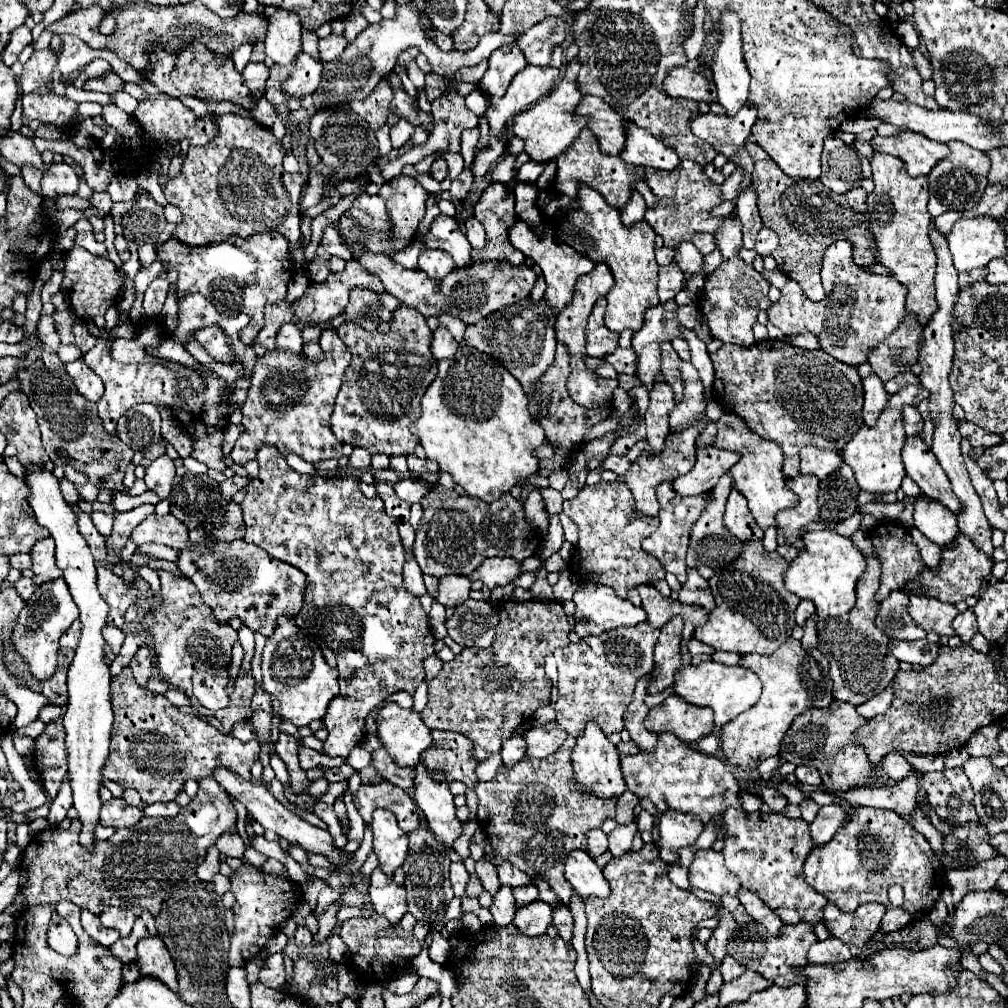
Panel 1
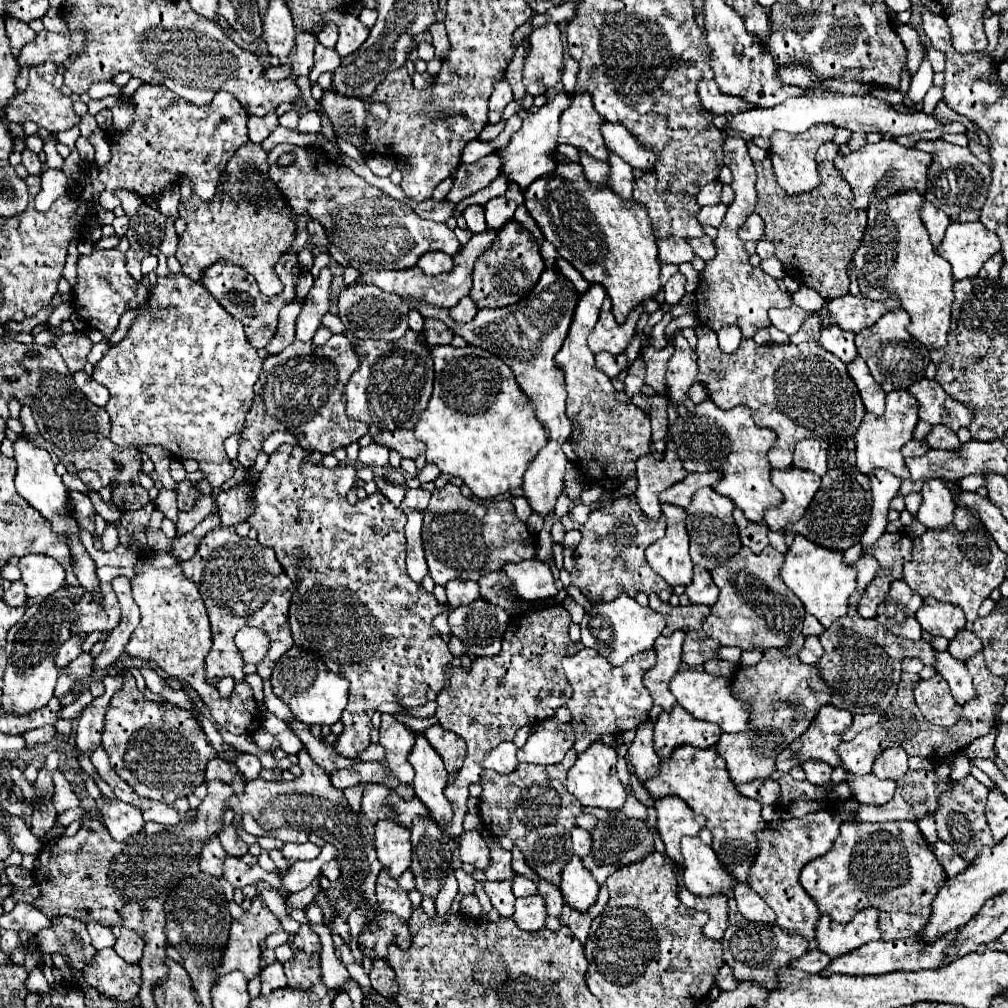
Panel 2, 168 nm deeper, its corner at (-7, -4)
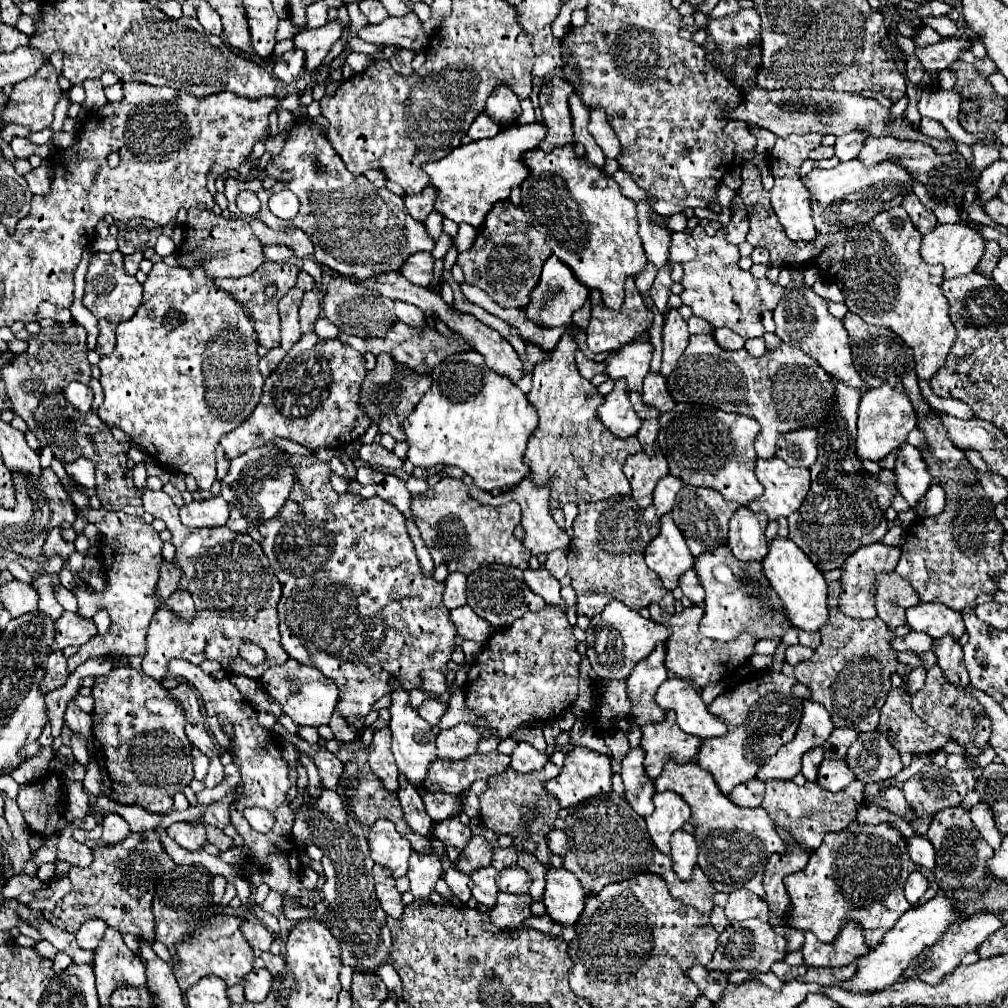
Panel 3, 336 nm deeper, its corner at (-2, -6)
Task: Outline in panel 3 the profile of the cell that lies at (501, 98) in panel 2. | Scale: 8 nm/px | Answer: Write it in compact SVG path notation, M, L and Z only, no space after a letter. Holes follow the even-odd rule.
M482 112L482 114L474 120L474 124L470 126L468 136L470 136L472 140L482 140L482 138L494 138L498 132L500 132L500 126Z

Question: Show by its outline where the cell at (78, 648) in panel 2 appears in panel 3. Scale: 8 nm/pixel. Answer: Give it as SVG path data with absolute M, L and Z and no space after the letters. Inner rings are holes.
M54 652L48 656L48 666L46 666L46 674L42 678L42 686L40 690L44 694L52 692L52 690L58 690L60 686L66 684L68 680L68 670L66 670L66 658L62 656L62 652Z

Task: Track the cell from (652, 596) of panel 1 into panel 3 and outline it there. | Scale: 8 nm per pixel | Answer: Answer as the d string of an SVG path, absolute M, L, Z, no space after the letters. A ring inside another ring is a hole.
M652 604L648 610L650 610L650 618L654 622L670 626L670 630L672 630L672 636L666 644L666 648L668 648L666 668L672 670L676 676L694 682L698 688L724 680L726 676L736 672L738 666L746 664L750 660L750 656L754 654L754 646L756 646L758 638L754 638L752 634L740 634L738 638L734 638L730 642L718 642L718 640L704 638L698 630L700 618L704 614L704 610L700 606L684 608L680 614L666 614L658 604Z

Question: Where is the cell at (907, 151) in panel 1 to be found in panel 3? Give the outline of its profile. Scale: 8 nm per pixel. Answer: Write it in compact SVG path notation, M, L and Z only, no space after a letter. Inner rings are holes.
M848 160L832 170L812 170L804 178L804 186L812 194L812 218L814 228L820 234L838 232L842 228L852 228L854 224L868 222L876 214L900 206L902 198L912 192L912 176L894 162L882 162L866 166L860 160Z

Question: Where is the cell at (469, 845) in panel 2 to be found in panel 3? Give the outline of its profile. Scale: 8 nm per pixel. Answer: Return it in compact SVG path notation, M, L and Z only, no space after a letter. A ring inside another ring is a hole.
M446 818L446 820L438 822L438 824L434 824L430 832L432 832L432 836L438 838L444 846L452 846L452 844L454 844L458 850L462 850L462 848L468 844L468 840L472 838L470 828L464 826L458 818Z

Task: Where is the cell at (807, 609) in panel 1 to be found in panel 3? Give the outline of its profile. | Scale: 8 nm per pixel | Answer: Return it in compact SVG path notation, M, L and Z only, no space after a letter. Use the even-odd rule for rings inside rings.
M800 632L800 644L816 650L820 646L820 632Z

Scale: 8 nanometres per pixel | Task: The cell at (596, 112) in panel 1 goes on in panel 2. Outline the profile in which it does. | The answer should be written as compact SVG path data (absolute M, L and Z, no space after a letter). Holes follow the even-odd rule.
M587 92L575 94L573 104L561 114L559 144L573 144L575 148L591 152L597 160L607 160L609 150L599 134L601 124L605 124L603 116L595 112L591 96Z

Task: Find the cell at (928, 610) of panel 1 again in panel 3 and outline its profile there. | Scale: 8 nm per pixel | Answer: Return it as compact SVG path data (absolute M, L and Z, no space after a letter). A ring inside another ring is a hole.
M920 602L918 606L906 610L906 620L914 632L924 632L932 638L942 638L950 634L958 640L966 632L962 614L936 602Z

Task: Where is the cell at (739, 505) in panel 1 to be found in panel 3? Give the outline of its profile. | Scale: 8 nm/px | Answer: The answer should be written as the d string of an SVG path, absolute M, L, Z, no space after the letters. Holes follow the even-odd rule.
M740 506L732 514L728 524L728 548L738 560L762 560L768 554L768 540L764 536L766 524L766 514L754 514L746 506Z

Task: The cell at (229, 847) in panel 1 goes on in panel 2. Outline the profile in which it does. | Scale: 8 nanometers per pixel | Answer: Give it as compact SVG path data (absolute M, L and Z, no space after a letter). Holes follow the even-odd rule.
M229 822L229 824L223 826L223 830L219 832L219 840L221 840L221 844L223 844L223 848L225 848L225 852L227 852L229 856L241 858L241 856L247 854L247 848L249 848L249 846L237 836L233 822Z

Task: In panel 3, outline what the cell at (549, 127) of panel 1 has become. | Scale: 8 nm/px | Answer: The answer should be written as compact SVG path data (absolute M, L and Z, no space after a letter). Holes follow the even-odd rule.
M542 122L526 126L516 124L506 130L500 130L498 136L490 140L478 140L466 146L458 146L442 160L422 164L422 170L430 178L430 186L436 190L434 210L456 224L466 222L470 226L482 226L492 204L498 200L506 200L510 196L512 186L522 184L522 178L526 178L528 168L520 156L526 150L538 148L544 136L546 126Z

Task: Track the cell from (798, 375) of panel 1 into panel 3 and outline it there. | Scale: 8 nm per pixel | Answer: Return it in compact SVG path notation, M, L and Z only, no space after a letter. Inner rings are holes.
M712 334L690 336L678 366L666 386L676 402L708 404L724 412L746 414L760 422L762 430L756 438L756 454L760 458L774 456L774 444L780 434L802 426L818 426L826 418L834 402L834 380L802 350L782 344L774 352L752 358L744 348L736 352L722 350Z

